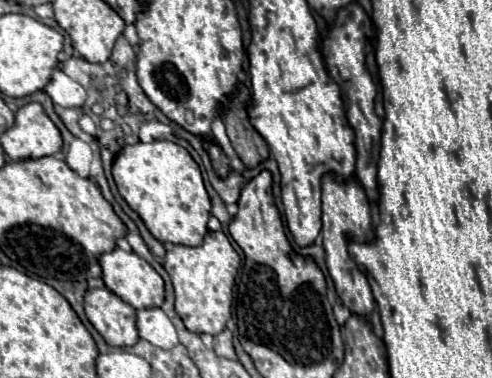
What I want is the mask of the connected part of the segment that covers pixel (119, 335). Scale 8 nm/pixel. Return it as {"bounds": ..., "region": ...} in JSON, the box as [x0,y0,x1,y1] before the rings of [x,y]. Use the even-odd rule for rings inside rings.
{"bounds":[84,289,140,347],"region":[[[88,289],[84,309],[88,321],[108,345],[132,347],[140,339],[136,331],[136,309],[110,289]]]}

